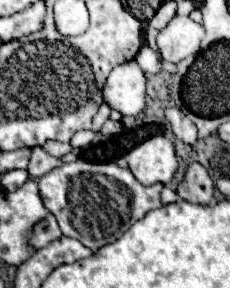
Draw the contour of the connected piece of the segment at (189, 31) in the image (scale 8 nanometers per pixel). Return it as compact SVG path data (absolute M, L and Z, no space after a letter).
M174 16L170 24L158 32L158 54L166 62L178 64L188 54L196 52L198 42L204 36L204 28L192 22L188 16Z

